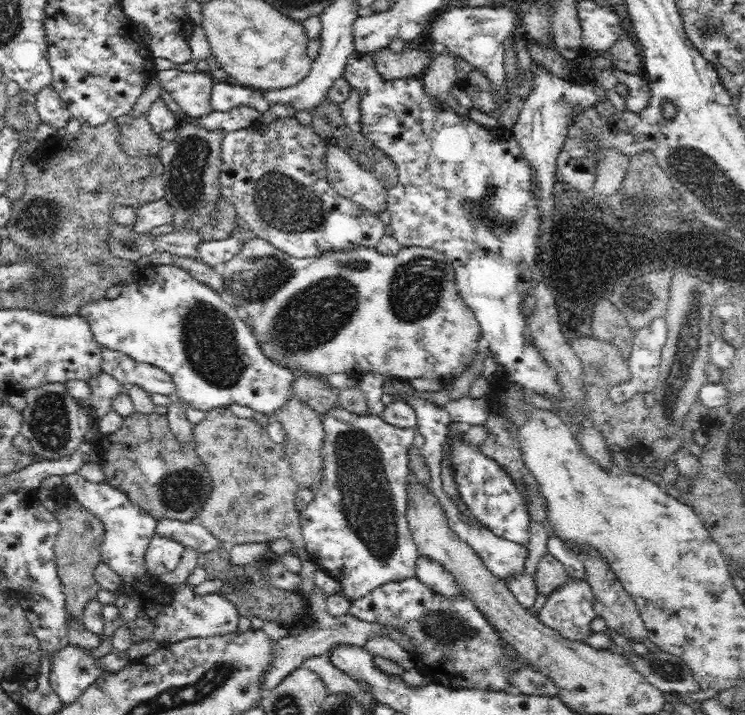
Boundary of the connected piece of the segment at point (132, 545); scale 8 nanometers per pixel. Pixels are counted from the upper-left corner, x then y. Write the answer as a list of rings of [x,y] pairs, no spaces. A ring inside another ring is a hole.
[[[80,473],[66,474],[64,486],[72,490],[72,494],[78,498],[78,502],[87,508],[96,518],[99,518],[106,528],[103,539],[101,558],[118,575],[118,588],[115,594],[114,607],[118,609],[123,618],[123,624],[131,630],[131,638],[134,643],[154,639],[161,644],[170,644],[192,638],[192,636],[222,636],[239,630],[239,613],[235,605],[230,603],[220,593],[196,596],[194,590],[188,584],[168,587],[166,584],[156,582],[156,578],[148,574],[145,553],[155,536],[157,520],[136,506],[129,495],[120,489],[108,484],[106,481],[93,483]],[[128,598],[135,601],[135,609],[144,606],[142,612],[126,611]]]

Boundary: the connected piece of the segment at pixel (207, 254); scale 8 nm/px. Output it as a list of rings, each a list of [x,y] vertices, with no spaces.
[[[237,225],[232,234],[224,240],[201,241],[197,248],[197,258],[208,265],[216,267],[227,263],[240,252],[248,237],[239,230]]]

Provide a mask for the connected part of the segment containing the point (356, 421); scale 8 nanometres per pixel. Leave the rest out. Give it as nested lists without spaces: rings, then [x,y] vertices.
[[[342,406],[328,408],[320,415],[324,427],[324,480],[314,500],[299,511],[301,532],[310,563],[317,565],[342,584],[344,596],[356,600],[390,581],[416,578],[419,558],[406,518],[408,450],[418,427],[398,428],[374,415],[348,412]]]

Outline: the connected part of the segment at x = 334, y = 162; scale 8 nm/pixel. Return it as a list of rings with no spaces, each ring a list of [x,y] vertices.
[[[327,145],[324,166],[328,183],[342,197],[374,214],[387,209],[387,189],[372,171],[364,170],[344,149]]]

